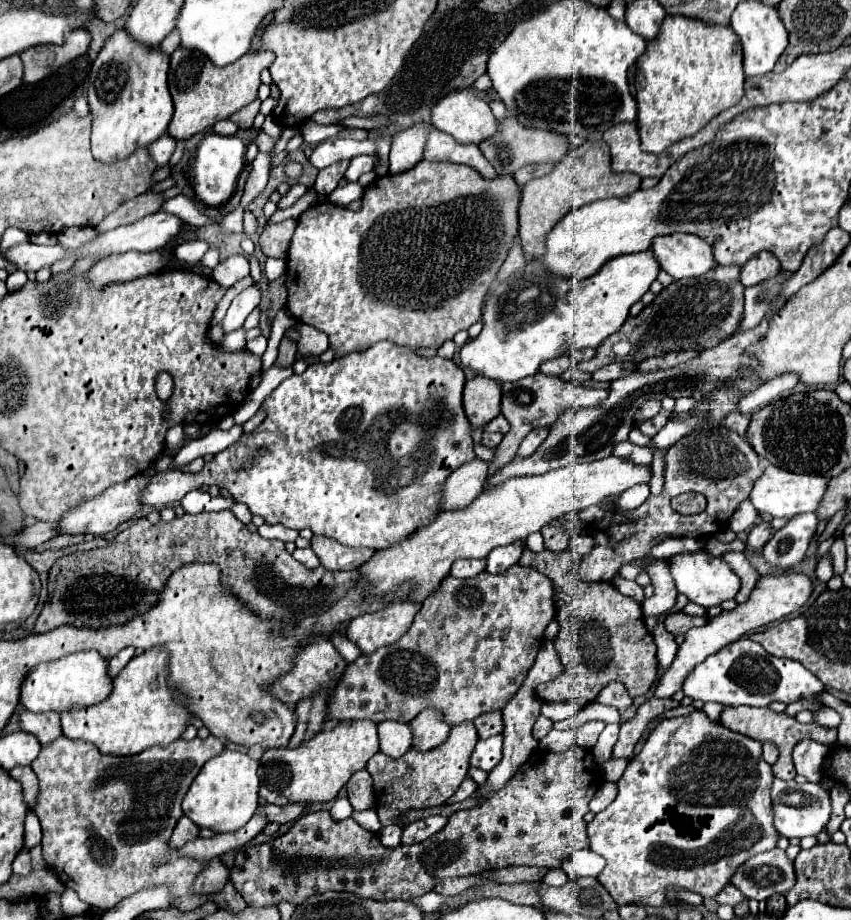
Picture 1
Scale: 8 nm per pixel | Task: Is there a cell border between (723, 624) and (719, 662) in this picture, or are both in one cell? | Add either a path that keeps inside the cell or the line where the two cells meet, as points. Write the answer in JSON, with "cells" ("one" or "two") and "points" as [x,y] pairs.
{"cells":"two","points":[[682,688],[683,680],[688,676],[688,673],[696,665],[702,663],[706,657],[717,653],[722,647],[726,647],[726,645],[748,636]]}

